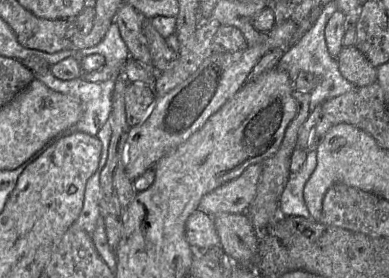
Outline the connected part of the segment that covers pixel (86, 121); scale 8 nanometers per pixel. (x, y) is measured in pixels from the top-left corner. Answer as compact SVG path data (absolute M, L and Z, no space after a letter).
M50 70L36 74L36 79L53 91L79 100L83 115L68 131L79 131L96 136L99 129L108 120L112 110L112 95L116 80L88 82L81 77L72 80L60 80Z

